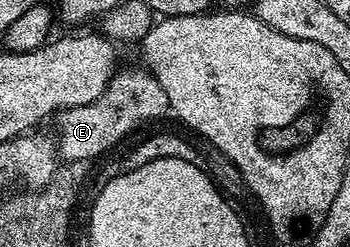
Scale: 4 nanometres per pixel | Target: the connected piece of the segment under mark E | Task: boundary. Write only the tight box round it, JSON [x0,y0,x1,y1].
[56,67,171,160]

